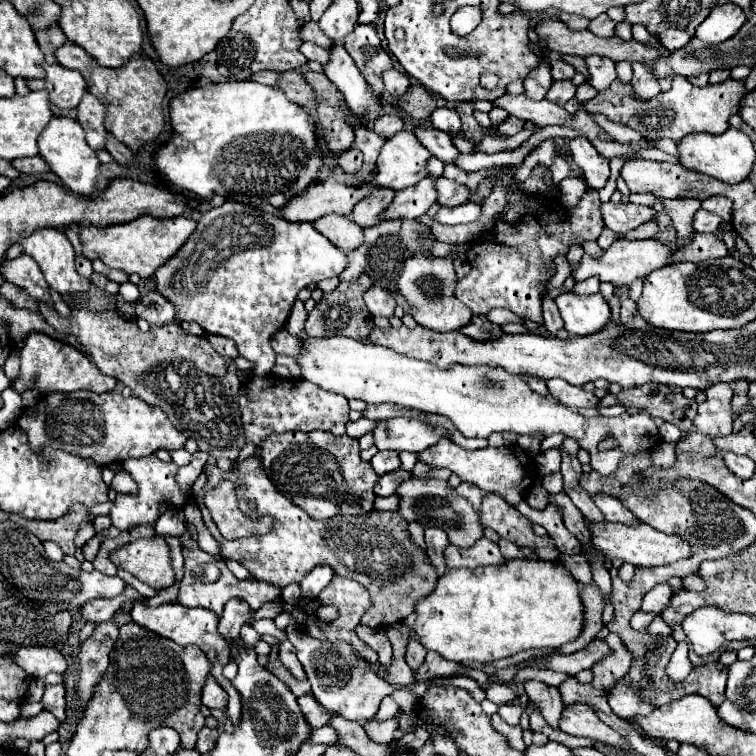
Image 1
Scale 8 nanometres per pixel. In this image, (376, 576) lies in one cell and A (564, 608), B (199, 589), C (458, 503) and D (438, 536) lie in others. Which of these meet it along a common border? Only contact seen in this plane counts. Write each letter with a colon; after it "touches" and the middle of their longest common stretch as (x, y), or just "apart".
A: touches (426, 595)
B: touches (266, 582)
C: touches (403, 517)
D: touches (432, 565)

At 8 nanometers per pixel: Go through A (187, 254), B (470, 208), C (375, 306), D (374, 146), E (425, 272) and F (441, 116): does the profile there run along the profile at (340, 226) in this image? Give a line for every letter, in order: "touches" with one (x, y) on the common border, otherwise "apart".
A: touches (328, 239)
B: apart
C: apart
D: apart
E: apart
F: apart

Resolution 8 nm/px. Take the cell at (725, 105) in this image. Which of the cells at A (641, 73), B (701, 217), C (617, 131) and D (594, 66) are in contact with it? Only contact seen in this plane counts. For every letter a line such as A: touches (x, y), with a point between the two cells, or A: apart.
A: touches (640, 99)
B: apart
C: touches (620, 122)
D: touches (609, 86)

